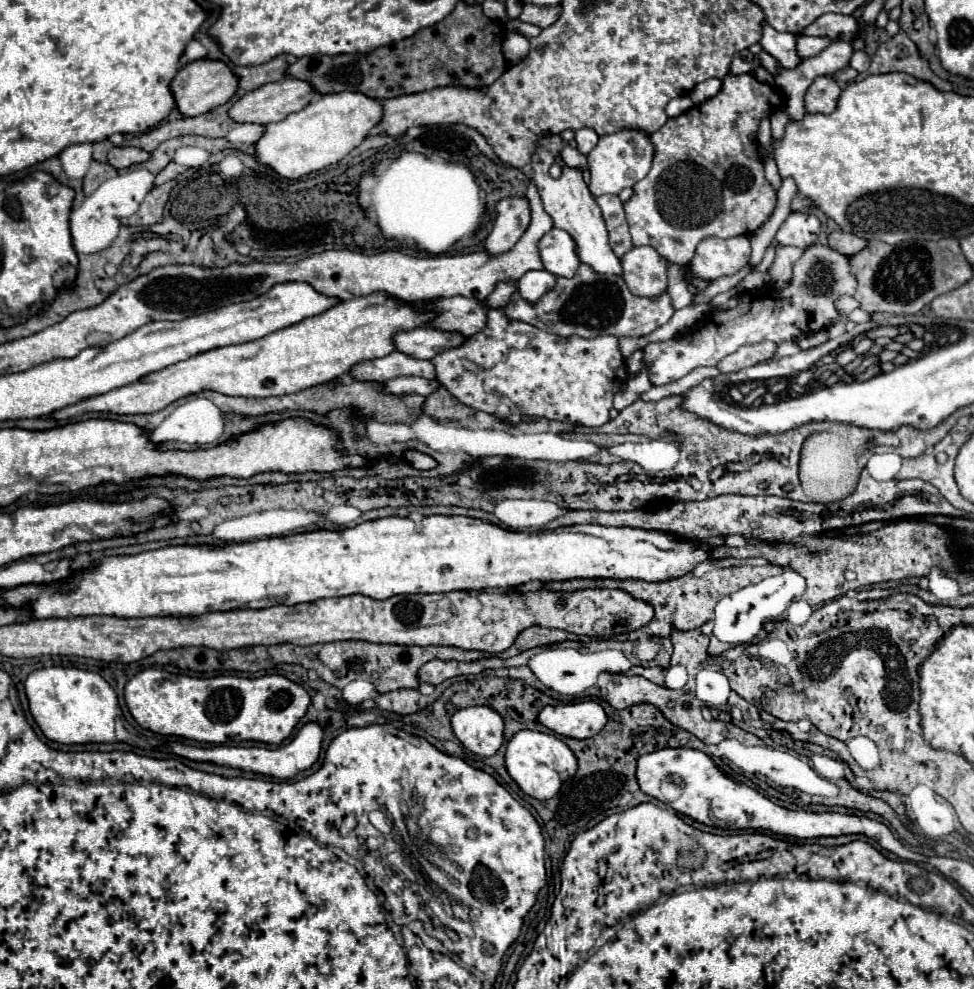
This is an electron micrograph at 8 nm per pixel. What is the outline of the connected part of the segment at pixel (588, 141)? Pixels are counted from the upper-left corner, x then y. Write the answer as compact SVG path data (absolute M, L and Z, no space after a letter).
M590 127L578 129L576 131L576 143L578 143L578 151L584 153L584 155L588 155L594 149L594 145L598 143L598 135Z

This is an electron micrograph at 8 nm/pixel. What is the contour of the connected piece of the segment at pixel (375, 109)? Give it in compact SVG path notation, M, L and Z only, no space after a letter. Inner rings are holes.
M342 91L318 95L302 111L288 115L284 121L266 125L256 145L256 159L286 179L298 179L338 163L378 127L378 121L382 121L382 101L374 101L364 93Z

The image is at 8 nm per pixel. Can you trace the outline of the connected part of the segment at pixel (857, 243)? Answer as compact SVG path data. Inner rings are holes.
M834 231L828 235L828 245L832 249L836 249L838 253L844 253L848 257L852 257L854 253L860 253L868 241L858 237L858 235L852 235L852 233L844 233L844 231Z

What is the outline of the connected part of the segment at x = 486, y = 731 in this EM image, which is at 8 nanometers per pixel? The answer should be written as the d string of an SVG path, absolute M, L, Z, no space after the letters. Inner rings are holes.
M486 705L456 711L452 717L452 729L460 743L480 757L496 755L504 743L504 719L498 711Z

